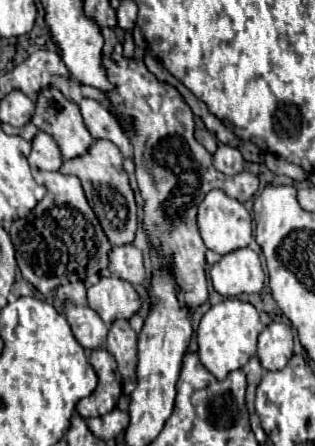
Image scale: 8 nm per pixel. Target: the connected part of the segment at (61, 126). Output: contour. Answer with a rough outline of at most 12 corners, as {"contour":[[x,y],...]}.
{"contour":[[57,89],[39,93],[31,123],[55,139],[63,159],[93,143],[79,105]]}

